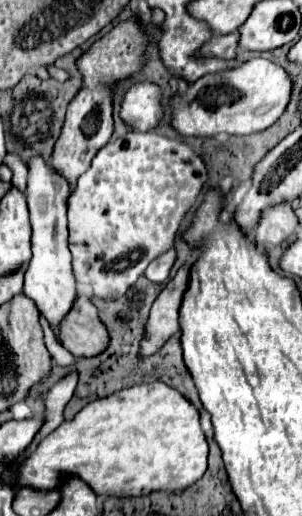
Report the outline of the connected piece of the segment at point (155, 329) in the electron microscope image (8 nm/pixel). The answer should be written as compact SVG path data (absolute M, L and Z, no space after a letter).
M191 262L179 268L175 278L169 280L165 290L155 300L147 322L147 334L141 342L143 356L157 352L161 344L165 344L173 334L179 332L179 308L189 284L189 270L191 270Z

